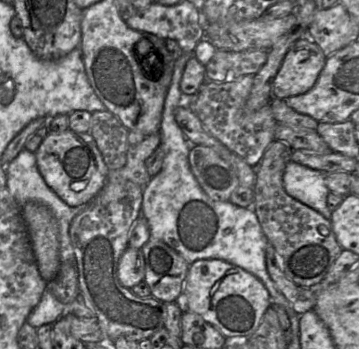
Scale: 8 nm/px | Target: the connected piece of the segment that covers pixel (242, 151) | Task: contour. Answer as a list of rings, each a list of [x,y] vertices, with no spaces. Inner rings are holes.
[[[244,75],[232,81],[206,81],[193,97],[192,111],[201,120],[204,128],[231,151],[242,157],[249,165],[256,167],[267,147],[275,140],[277,121],[269,104],[259,110],[244,113],[243,106],[250,94],[254,75]]]

